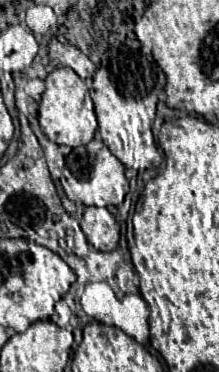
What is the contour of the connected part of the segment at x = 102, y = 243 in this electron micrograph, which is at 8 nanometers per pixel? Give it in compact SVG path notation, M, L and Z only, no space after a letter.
M85 207L81 229L97 251L113 251L119 243L119 225L103 207Z

